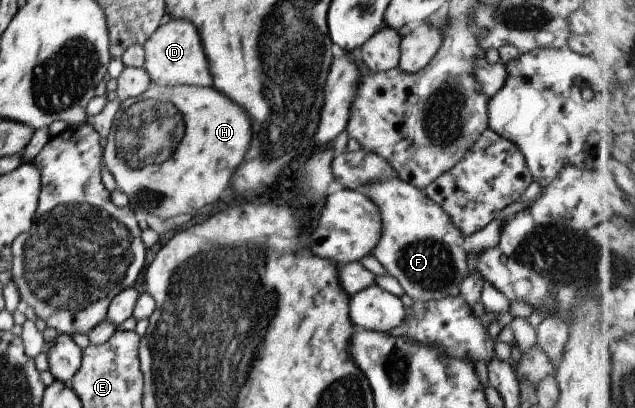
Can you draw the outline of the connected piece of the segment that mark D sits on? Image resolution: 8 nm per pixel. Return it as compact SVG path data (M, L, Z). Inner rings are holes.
M172 19L165 25L159 26L155 33L144 43L145 71L153 83L160 86L178 86L181 84L211 87L213 77L209 71L209 63L205 50L201 45L201 37L197 27L185 19Z

